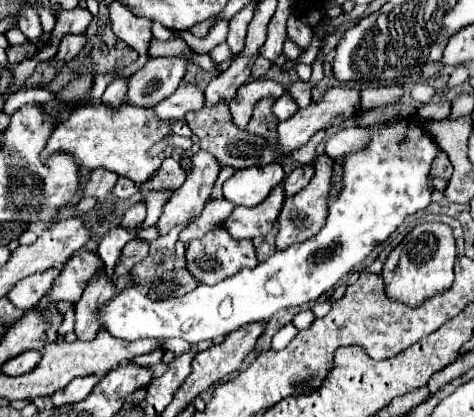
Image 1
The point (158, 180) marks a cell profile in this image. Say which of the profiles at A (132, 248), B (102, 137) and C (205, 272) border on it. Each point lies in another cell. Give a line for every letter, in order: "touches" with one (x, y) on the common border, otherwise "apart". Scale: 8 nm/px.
A: apart
B: touches (156, 172)
C: apart

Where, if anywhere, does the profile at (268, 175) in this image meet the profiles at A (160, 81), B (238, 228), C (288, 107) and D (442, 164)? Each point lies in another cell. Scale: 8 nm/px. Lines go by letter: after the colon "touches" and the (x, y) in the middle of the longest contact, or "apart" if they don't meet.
A: apart
B: touches (261, 201)
C: apart
D: apart

